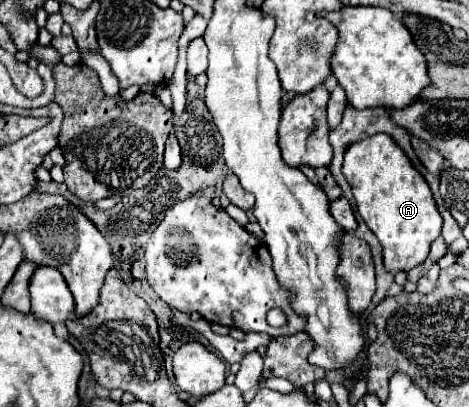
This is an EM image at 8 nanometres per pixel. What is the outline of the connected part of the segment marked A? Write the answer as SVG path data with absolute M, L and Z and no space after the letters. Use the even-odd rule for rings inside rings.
M375 134L351 144L345 154L343 174L351 184L357 212L383 246L385 268L399 272L419 266L427 258L431 242L441 234L443 218L427 180L417 172L399 144L389 134Z

